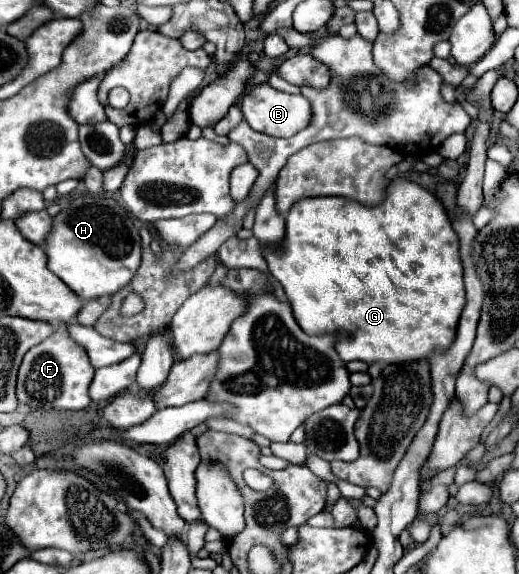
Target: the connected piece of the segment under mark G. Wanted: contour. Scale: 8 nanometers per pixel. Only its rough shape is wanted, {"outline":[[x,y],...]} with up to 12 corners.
{"outline":[[305,197],[261,245],[343,361],[447,349],[465,307],[443,203]]}

